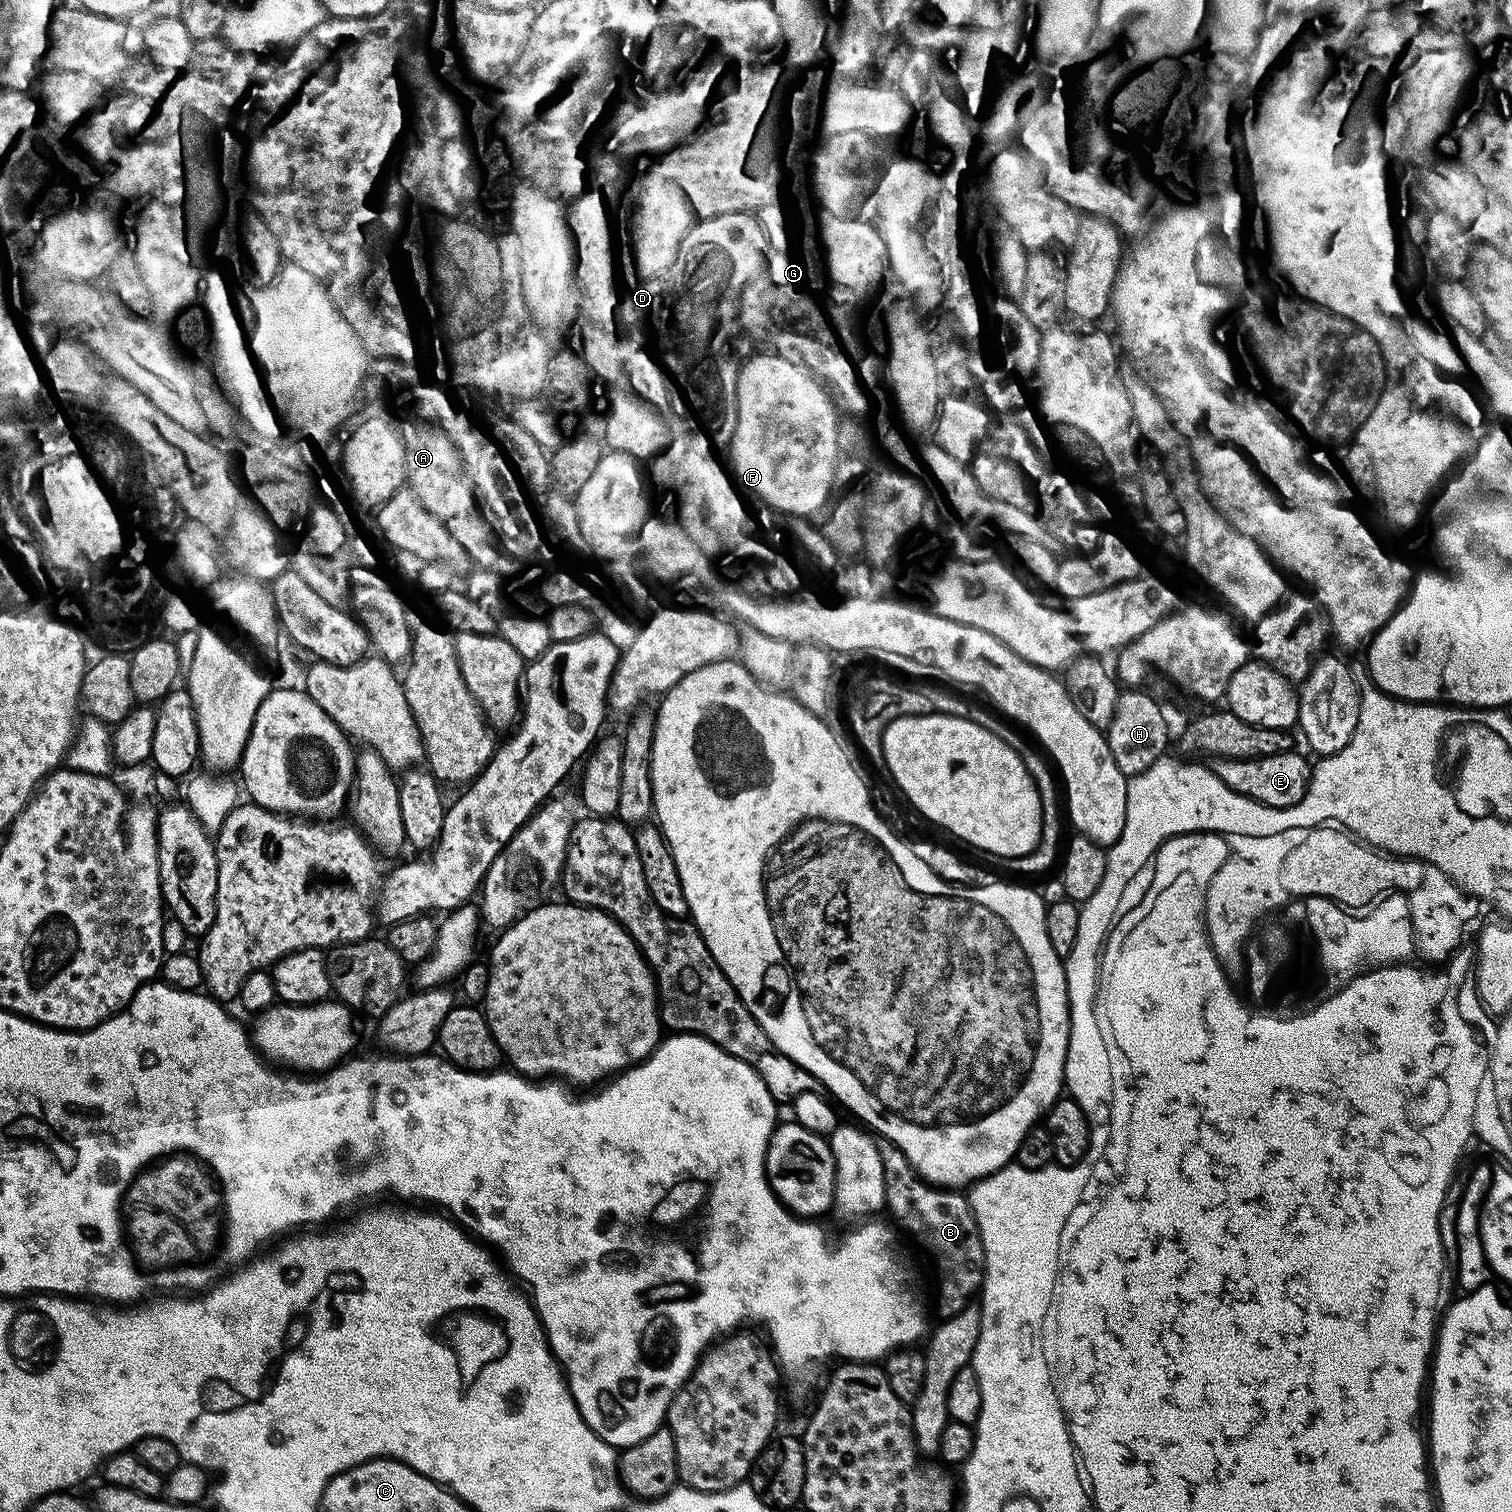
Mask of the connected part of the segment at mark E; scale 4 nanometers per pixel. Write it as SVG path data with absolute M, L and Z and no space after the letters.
M1205 746L1196 748L1190 755L1191 763L1198 770L1202 770L1214 782L1218 782L1226 790L1238 794L1243 800L1253 800L1271 808L1293 808L1304 801L1308 787L1312 781L1313 769L1308 768L1299 755L1279 756L1278 758L1234 758Z

